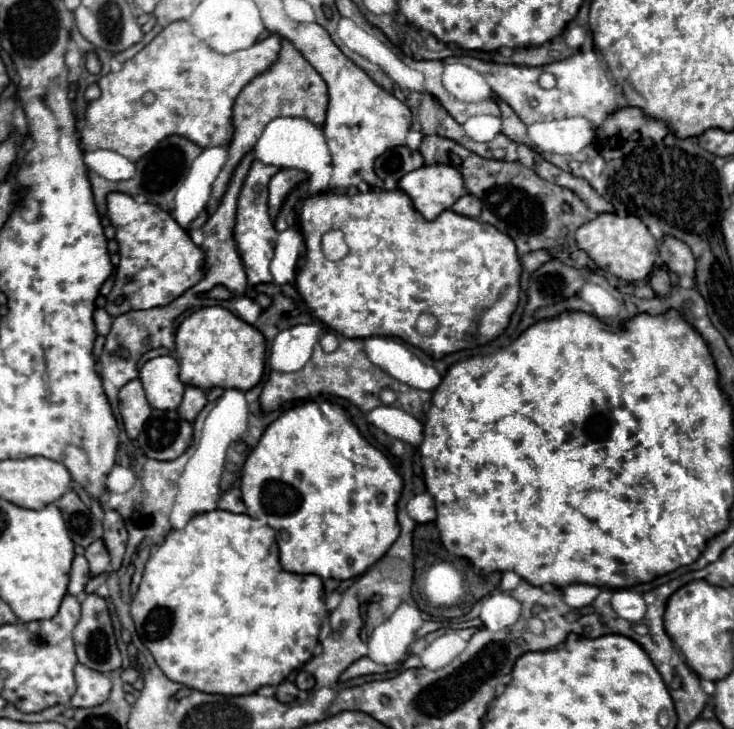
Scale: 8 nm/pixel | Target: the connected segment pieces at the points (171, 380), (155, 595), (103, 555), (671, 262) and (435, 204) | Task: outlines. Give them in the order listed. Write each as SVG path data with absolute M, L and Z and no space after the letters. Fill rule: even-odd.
M172 355L150 359L140 369L140 383L154 409L176 409L182 401L186 385L178 379L180 365Z
M208 511L208 513L200 513L194 515L186 527L182 529L172 529L164 543L160 547L156 547L156 551L150 555L144 575L142 575L142 583L138 587L138 593L132 599L130 605L130 613L136 625L136 631L142 639L142 643L150 649L152 657L156 659L158 667L164 671L164 675L176 683L182 683L186 687L192 687L196 691L204 691L204 693L220 693L220 695L248 695L258 691L264 685L272 685L276 687L278 683L282 683L292 671L304 667L304 663L314 655L314 649L318 645L318 637L320 637L320 627L324 617L328 615L326 605L324 605L324 585L322 579L318 575L296 575L296 573L288 573L282 569L280 559L278 559L278 545L276 545L276 533L272 527L268 527L266 523L252 519L250 515L238 515L238 513L230 513L230 511Z
M96 539L88 549L86 549L86 559L90 563L90 575L96 577L100 573L110 571L110 555L102 543L102 539Z
M664 235L662 237L662 245L658 249L660 253L660 259L664 261L664 265L674 273L674 275L682 275L682 273L688 273L694 277L694 255L690 251L690 247L672 237L672 235Z
M424 165L404 175L398 187L408 193L416 211L432 221L464 195L460 171L452 165Z

